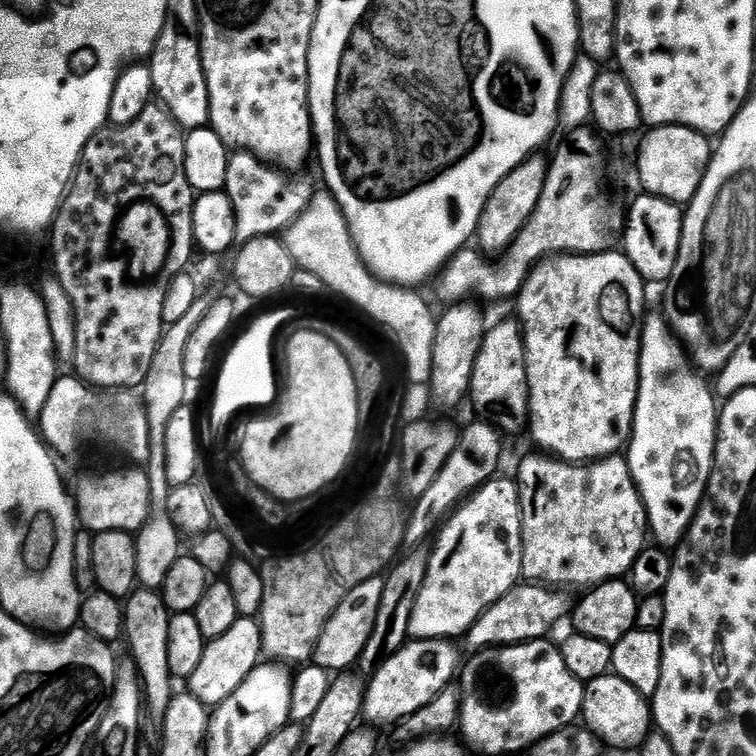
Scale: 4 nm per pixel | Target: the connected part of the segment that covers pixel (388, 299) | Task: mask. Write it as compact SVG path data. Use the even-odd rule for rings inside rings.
M313 191L312 200L306 210L302 210L302 214L286 229L282 239L297 269L316 274L328 292L337 292L342 299L361 308L370 319L385 324L396 335L396 340L404 351L408 376L413 380L413 385L424 386L431 381L437 317L434 312L432 316L427 302L416 293L419 291L405 290L389 284L368 269L360 251L356 249L346 218L331 192Z

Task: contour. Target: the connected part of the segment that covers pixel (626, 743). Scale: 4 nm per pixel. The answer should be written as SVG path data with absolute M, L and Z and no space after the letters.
M615 674L594 678L585 683L582 720L609 749L639 749L654 726L649 701L642 694L638 694L638 690L630 686L630 682Z

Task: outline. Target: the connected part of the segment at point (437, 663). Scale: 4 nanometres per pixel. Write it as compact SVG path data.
M409 639L405 642L393 656L384 661L375 672L371 673L369 680L372 681L367 681L364 693L363 719L372 726L377 726L376 724L392 724L392 726L396 726L399 725L401 720L405 720L408 716L413 716L418 710L422 710L422 706L426 706L426 702L433 700L438 694L442 694L442 690L453 683L458 672L458 664L456 668L456 648L452 644L455 643L451 639Z

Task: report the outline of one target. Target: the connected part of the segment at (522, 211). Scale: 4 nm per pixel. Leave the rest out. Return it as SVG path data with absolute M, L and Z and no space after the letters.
M540 154L529 156L517 168L510 170L510 174L506 174L498 186L494 186L474 233L475 243L480 243L478 248L481 253L507 252L514 238L518 238L522 226L526 226L530 214L534 214L534 206L538 206L538 198L542 198L542 186L548 177L549 161L542 157Z

